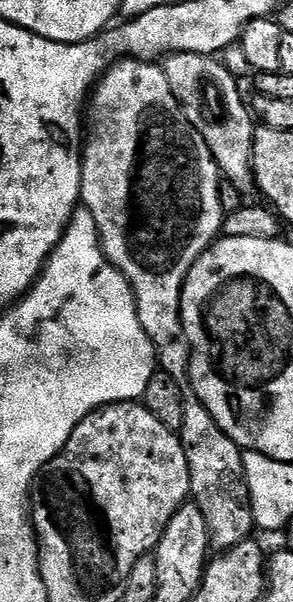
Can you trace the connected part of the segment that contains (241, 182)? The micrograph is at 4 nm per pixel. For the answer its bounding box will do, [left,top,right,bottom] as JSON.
[162,52,258,194]

